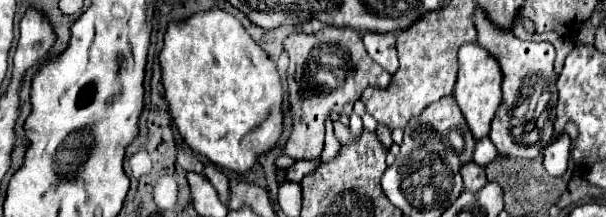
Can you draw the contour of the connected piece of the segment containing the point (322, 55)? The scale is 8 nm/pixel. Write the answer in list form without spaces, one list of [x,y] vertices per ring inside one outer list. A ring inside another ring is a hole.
[[[325,26],[317,34],[291,34],[285,40],[285,52],[289,54],[289,70],[287,70],[287,84],[289,84],[289,104],[293,110],[293,132],[287,138],[287,144],[283,148],[283,154],[291,156],[293,160],[315,160],[321,156],[323,140],[325,140],[325,118],[339,118],[341,114],[349,116],[353,110],[353,104],[361,98],[363,90],[367,86],[381,86],[385,88],[391,82],[391,74],[383,70],[377,62],[373,62],[363,46],[361,32],[353,28],[335,28]],[[303,80],[311,84],[305,90],[303,98]]]

